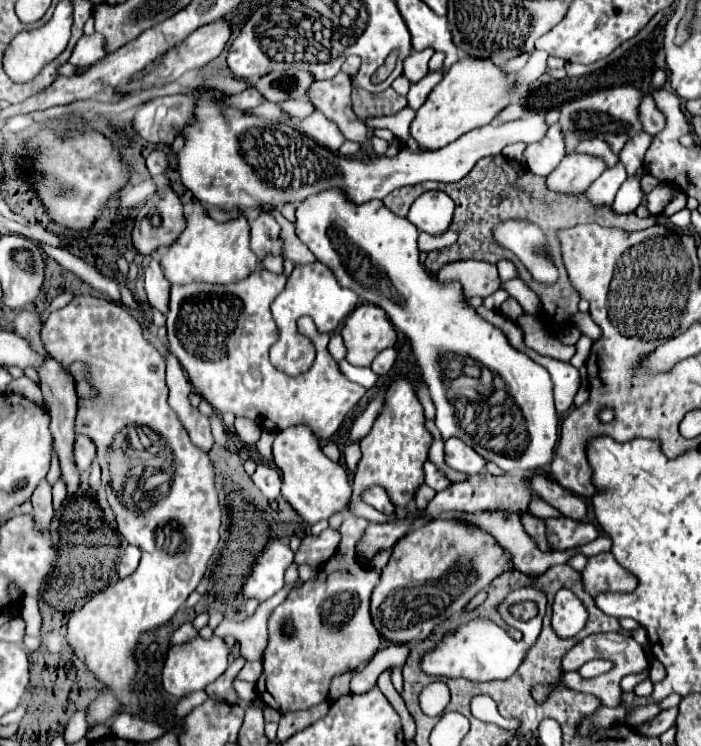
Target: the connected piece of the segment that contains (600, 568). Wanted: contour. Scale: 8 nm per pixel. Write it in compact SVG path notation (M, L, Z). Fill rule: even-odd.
M608 551L588 559L586 569L582 571L582 585L590 597L596 597L598 593L632 593L638 581L630 571L620 567Z

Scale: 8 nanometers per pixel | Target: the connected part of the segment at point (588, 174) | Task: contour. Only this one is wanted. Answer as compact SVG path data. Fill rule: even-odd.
M570 153L562 163L546 177L546 185L554 193L578 195L584 193L594 179L604 171L604 163L592 155Z

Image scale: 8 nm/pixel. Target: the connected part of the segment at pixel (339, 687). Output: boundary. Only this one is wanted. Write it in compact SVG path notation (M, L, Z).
M346 673L346 675L338 675L338 677L332 679L332 685L330 685L330 699L332 699L332 701L336 701L336 699L340 699L342 695L348 693L348 683L350 683L352 675L354 675L354 673Z

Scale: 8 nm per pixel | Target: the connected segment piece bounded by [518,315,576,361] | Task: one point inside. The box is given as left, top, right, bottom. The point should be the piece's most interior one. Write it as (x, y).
(539, 339)

